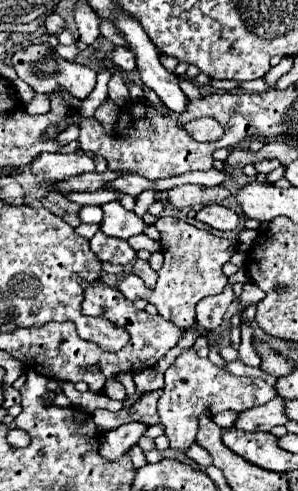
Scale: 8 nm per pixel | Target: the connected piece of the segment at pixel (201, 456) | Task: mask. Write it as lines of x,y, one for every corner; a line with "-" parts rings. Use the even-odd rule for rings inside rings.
198,444
192,446
192,448
188,448
188,450
186,450
186,456
190,456
194,462
198,462
198,464
202,464
202,466
210,466
210,464
212,464
210,454
208,454
206,450
202,450

